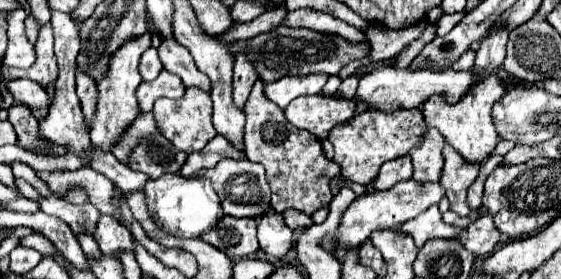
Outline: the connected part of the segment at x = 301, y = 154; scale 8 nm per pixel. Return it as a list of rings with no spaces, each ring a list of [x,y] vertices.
[[[256,81],[252,87],[252,93],[246,101],[244,115],[246,115],[246,127],[244,127],[244,145],[246,145],[246,157],[254,163],[264,165],[266,177],[272,187],[272,209],[278,213],[284,213],[286,209],[296,209],[306,215],[312,215],[316,209],[328,205],[332,201],[330,193],[330,181],[340,175],[338,163],[326,159],[324,149],[314,135],[308,131],[302,131],[294,125],[290,125],[284,117],[284,111],[268,101],[262,95],[262,81]]]

